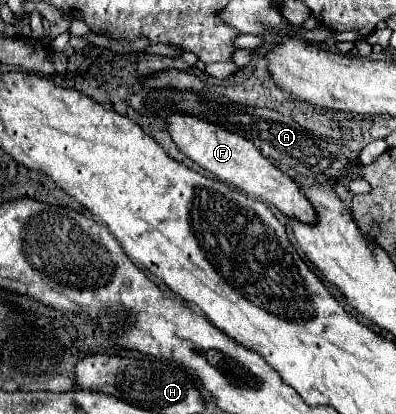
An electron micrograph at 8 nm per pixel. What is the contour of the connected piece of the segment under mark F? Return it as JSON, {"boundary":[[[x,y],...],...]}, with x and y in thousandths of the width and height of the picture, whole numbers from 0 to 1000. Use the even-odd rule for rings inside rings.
{"boundary":[[[460,273],[434,278],[419,297],[424,297],[424,316],[429,316],[439,345],[449,350],[449,360],[465,374],[475,374],[485,389],[495,389],[510,408],[520,408],[556,437],[581,442],[581,447],[611,457],[616,466],[652,476],[662,490],[692,495],[727,529],[747,529],[773,543],[798,543],[803,519],[798,519],[788,490],[778,486],[778,476],[763,466],[753,437],[742,437],[742,428],[732,428],[727,418],[707,413],[677,379],[667,379],[657,370],[657,360],[636,341],[621,341],[611,326],[561,312],[505,283],[480,283],[480,278],[460,278]]]}

